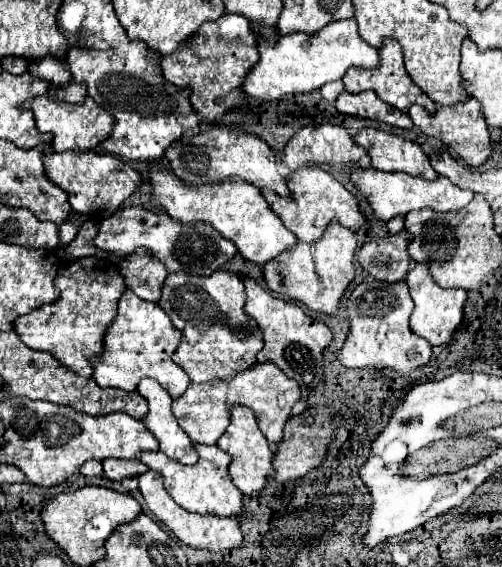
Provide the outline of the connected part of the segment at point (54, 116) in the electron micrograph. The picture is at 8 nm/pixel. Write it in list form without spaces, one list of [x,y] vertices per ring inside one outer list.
[[[40,96],[24,104],[24,108],[34,112],[36,126],[40,132],[52,132],[54,148],[56,152],[64,150],[76,150],[76,152],[90,152],[94,150],[102,140],[106,140],[114,126],[114,116],[108,114],[104,108],[96,106],[92,98],[86,98],[84,104],[62,104],[60,100],[54,100],[52,96]]]

